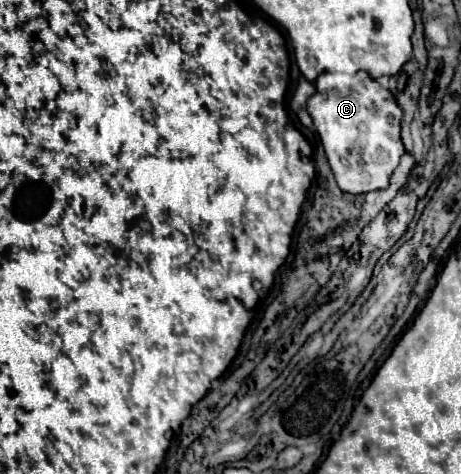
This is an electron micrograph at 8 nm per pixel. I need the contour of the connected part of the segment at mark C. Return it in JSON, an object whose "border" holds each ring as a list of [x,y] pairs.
{"border":[[[359,70],[355,76],[341,72],[323,72],[315,80],[317,92],[307,100],[307,112],[313,118],[323,142],[329,166],[337,186],[349,194],[375,192],[389,186],[389,178],[405,154],[401,140],[403,108],[379,80]]]}

